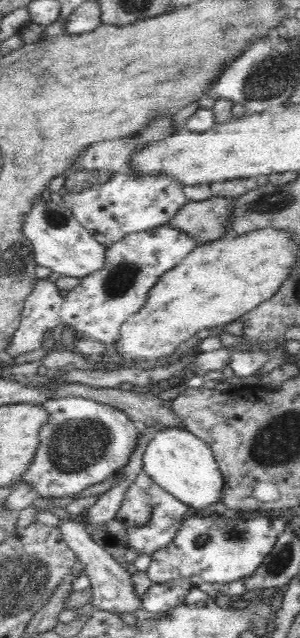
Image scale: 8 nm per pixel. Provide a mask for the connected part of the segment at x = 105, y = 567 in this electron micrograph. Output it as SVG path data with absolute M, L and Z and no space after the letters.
M77 514L76 520L61 519L59 523L59 531L61 541L67 542L70 549L78 556L79 561L85 564L86 574L90 579L90 587L92 588L92 596L90 599L94 610L103 610L117 615L135 616L136 611L143 610L142 600L135 594L133 582L131 581L131 573L123 567L123 565L98 543L95 543L88 534L86 528L85 516Z

